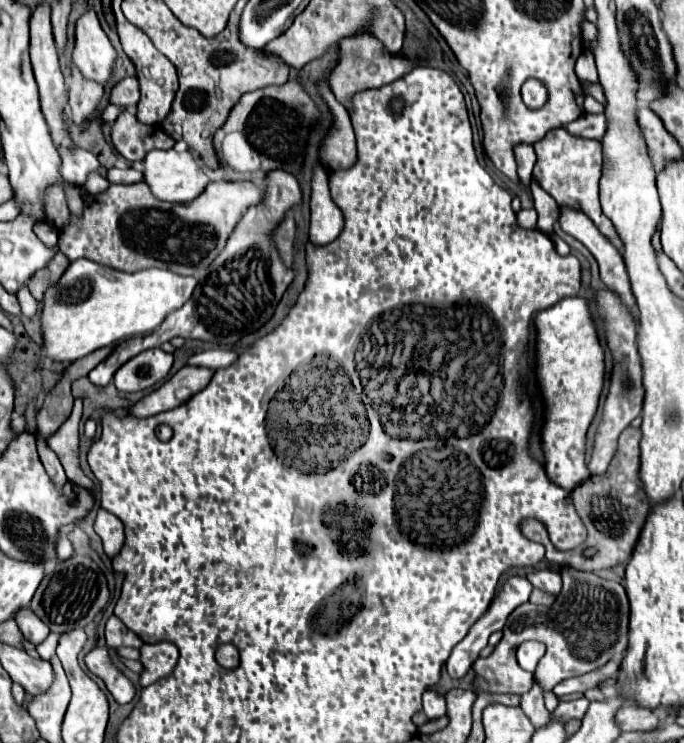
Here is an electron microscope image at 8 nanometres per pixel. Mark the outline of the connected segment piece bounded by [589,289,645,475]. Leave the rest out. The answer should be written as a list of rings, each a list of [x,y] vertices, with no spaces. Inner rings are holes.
[[[599,289],[595,291],[595,303],[599,309],[599,317],[605,323],[605,341],[607,347],[611,349],[613,357],[613,369],[609,377],[609,393],[605,397],[603,405],[603,417],[595,433],[595,445],[589,461],[589,473],[591,475],[601,475],[605,473],[615,449],[617,449],[617,437],[619,433],[629,427],[629,423],[641,413],[643,405],[643,369],[641,369],[641,359],[637,353],[637,343],[635,343],[635,319],[629,311],[629,307],[621,301],[621,297],[609,289]]]

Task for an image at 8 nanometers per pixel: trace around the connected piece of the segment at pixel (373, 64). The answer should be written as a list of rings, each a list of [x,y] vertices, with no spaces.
[[[357,33],[353,37],[343,37],[339,41],[339,53],[341,53],[341,61],[329,75],[329,87],[343,105],[355,95],[355,91],[369,87],[383,87],[415,67],[411,59],[387,53],[381,41],[377,41],[377,37],[373,37],[371,33]]]

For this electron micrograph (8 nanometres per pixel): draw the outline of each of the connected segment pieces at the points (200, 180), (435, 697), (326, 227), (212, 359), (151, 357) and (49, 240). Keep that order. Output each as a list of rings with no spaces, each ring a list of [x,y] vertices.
[[[167,149],[167,151],[151,151],[145,159],[143,159],[143,181],[149,185],[153,197],[157,197],[159,201],[169,201],[169,203],[187,203],[193,201],[197,195],[203,193],[203,189],[209,183],[209,177],[199,169],[199,161],[197,155],[193,151],[175,151],[175,149]]]
[[[427,691],[423,693],[423,713],[427,719],[439,719],[445,715],[445,697],[439,695],[437,691]]]
[[[317,165],[313,169],[311,179],[311,231],[309,239],[315,245],[331,243],[343,229],[343,213],[331,201],[329,185],[327,185],[327,171]]]
[[[216,347],[195,353],[187,359],[187,365],[197,365],[197,367],[209,367],[216,370],[228,367],[237,360],[238,354],[233,350]]]
[[[147,349],[131,357],[131,361],[127,361],[125,365],[121,365],[115,373],[113,383],[125,393],[143,391],[147,387],[153,387],[157,381],[165,379],[171,365],[173,355],[165,353],[163,349]]]
[[[49,223],[47,225],[39,225],[35,229],[35,233],[39,235],[39,239],[41,239],[43,245],[49,245],[49,247],[57,245],[57,229],[53,225],[49,225]]]

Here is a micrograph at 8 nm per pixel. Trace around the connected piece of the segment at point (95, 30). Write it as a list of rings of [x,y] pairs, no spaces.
[[[85,11],[75,23],[73,63],[79,71],[101,85],[105,85],[115,69],[115,49],[99,25],[95,11]]]

